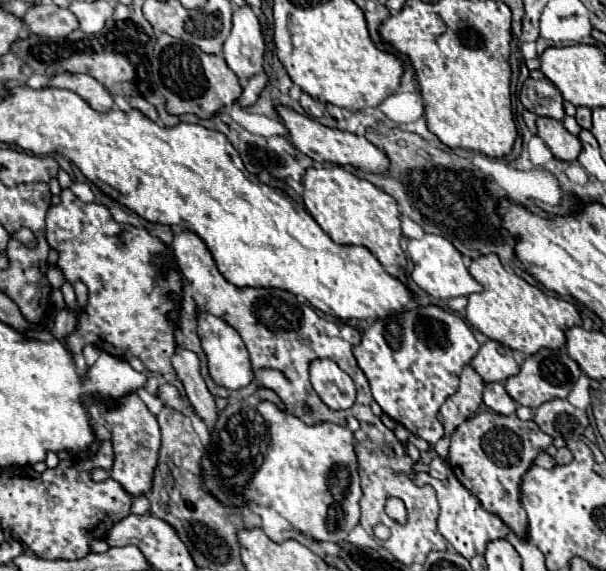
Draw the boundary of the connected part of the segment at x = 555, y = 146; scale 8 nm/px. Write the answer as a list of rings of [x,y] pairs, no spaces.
[[[538,117],[536,127],[538,127],[538,137],[546,143],[546,147],[552,151],[556,159],[574,161],[580,155],[582,151],[580,139],[568,133],[560,121]]]

